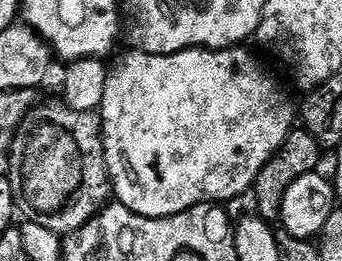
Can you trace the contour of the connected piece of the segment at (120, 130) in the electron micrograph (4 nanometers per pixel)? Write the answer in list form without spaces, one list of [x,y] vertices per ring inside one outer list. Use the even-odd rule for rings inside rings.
[[[245,46],[226,47],[222,51],[212,51],[200,47],[192,47],[188,51],[177,51],[174,55],[150,55],[146,51],[131,50],[115,67],[109,68],[104,85],[104,101],[100,108],[102,121],[102,144],[104,157],[110,174],[112,195],[132,213],[143,215],[146,219],[167,219],[173,215],[184,213],[189,207],[198,203],[212,203],[235,199],[238,195],[247,194],[253,188],[260,169],[284,145],[290,132],[296,127],[296,107],[286,100],[278,83],[258,64],[258,59]]]

